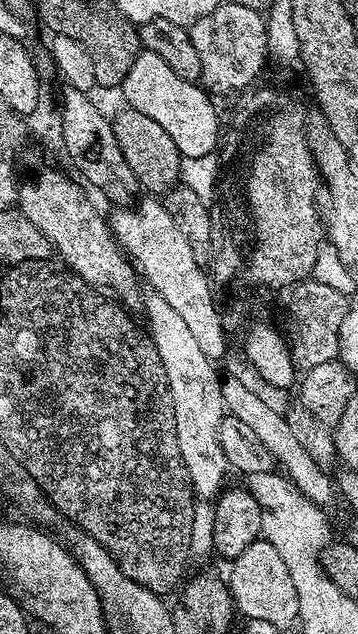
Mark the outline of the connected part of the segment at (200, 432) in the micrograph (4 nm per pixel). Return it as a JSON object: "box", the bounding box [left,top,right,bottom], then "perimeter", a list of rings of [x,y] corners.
{"box":[144,290,228,497],"perimeter":[[[153,290],[144,296],[144,313],[150,341],[156,346],[156,354],[160,354],[160,362],[164,366],[164,374],[168,378],[168,386],[172,394],[172,406],[176,414],[176,442],[180,446],[180,458],[184,458],[184,466],[188,470],[190,487],[199,497],[206,495],[221,482],[228,473],[228,465],[224,458],[224,450],[220,450],[220,434],[218,427],[224,415],[222,403],[222,380],[215,365],[200,350],[196,337],[188,330],[188,326],[176,314],[164,298]]]}

